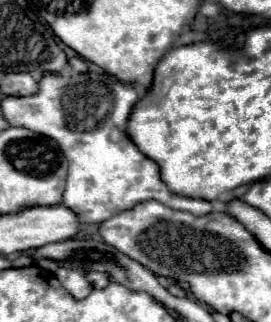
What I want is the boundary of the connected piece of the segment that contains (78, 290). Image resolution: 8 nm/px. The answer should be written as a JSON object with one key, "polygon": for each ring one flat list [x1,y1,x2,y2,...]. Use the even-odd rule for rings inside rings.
{"polygon":[[60,267,56,271,56,279,60,281,60,285,74,297,74,299,84,299,92,293,92,285,88,283,86,275,80,273,80,271,74,271,74,269,66,269,66,267]]}

